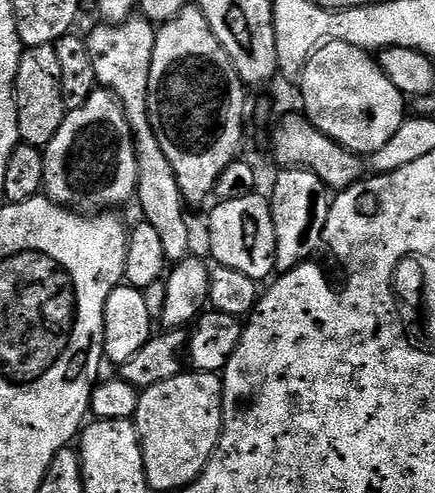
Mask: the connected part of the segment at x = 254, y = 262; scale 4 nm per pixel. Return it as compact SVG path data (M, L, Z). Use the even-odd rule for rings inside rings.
M254 194L214 205L209 216L209 248L213 251L214 261L231 270L239 270L239 274L247 274L247 278L252 280L268 281L277 267L275 222L272 221L270 201L264 195Z

